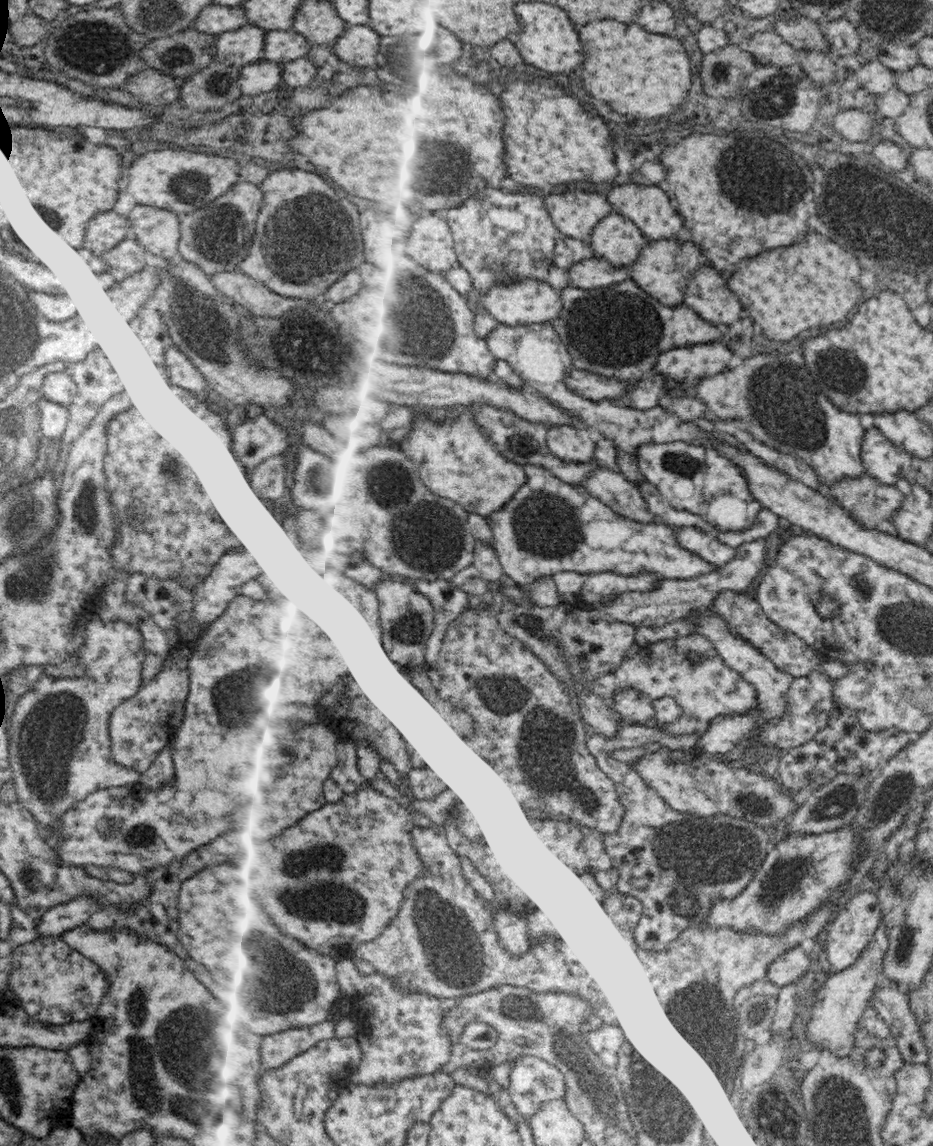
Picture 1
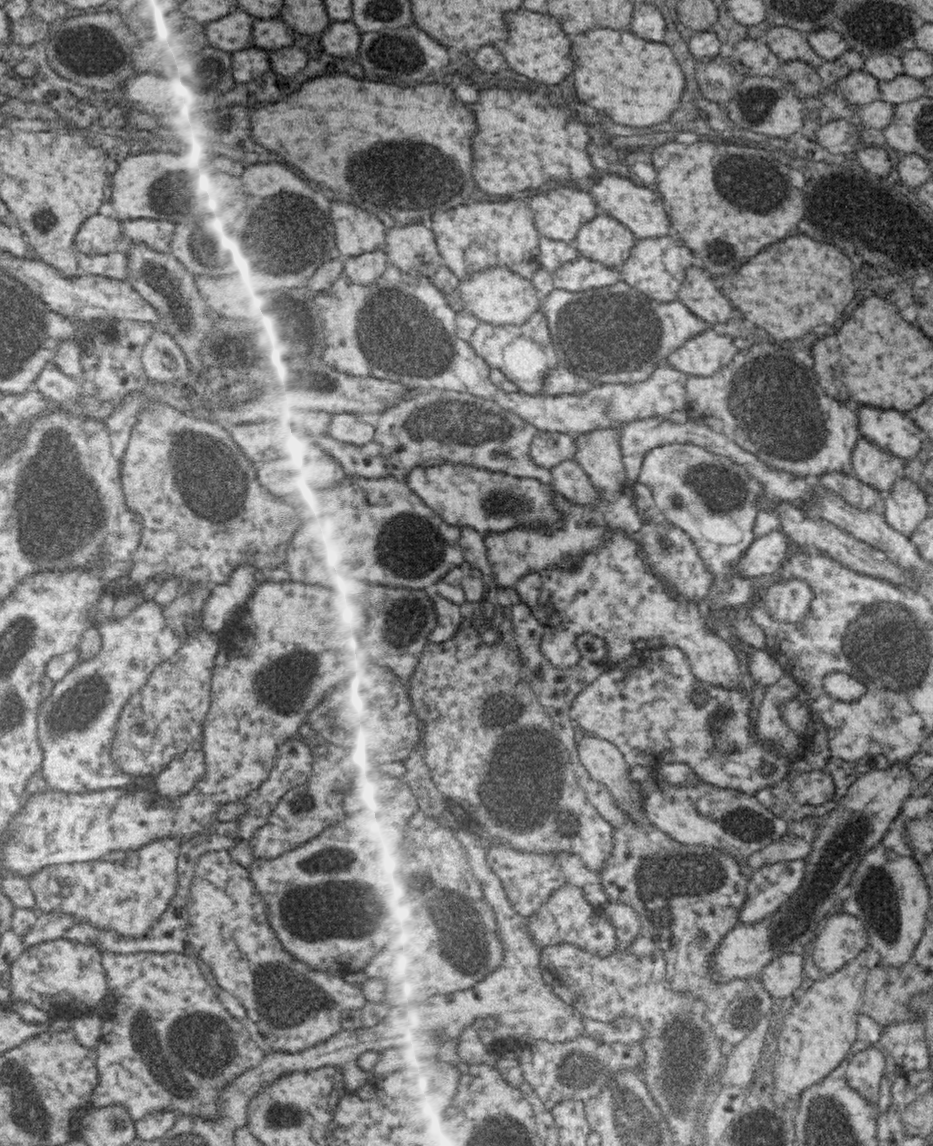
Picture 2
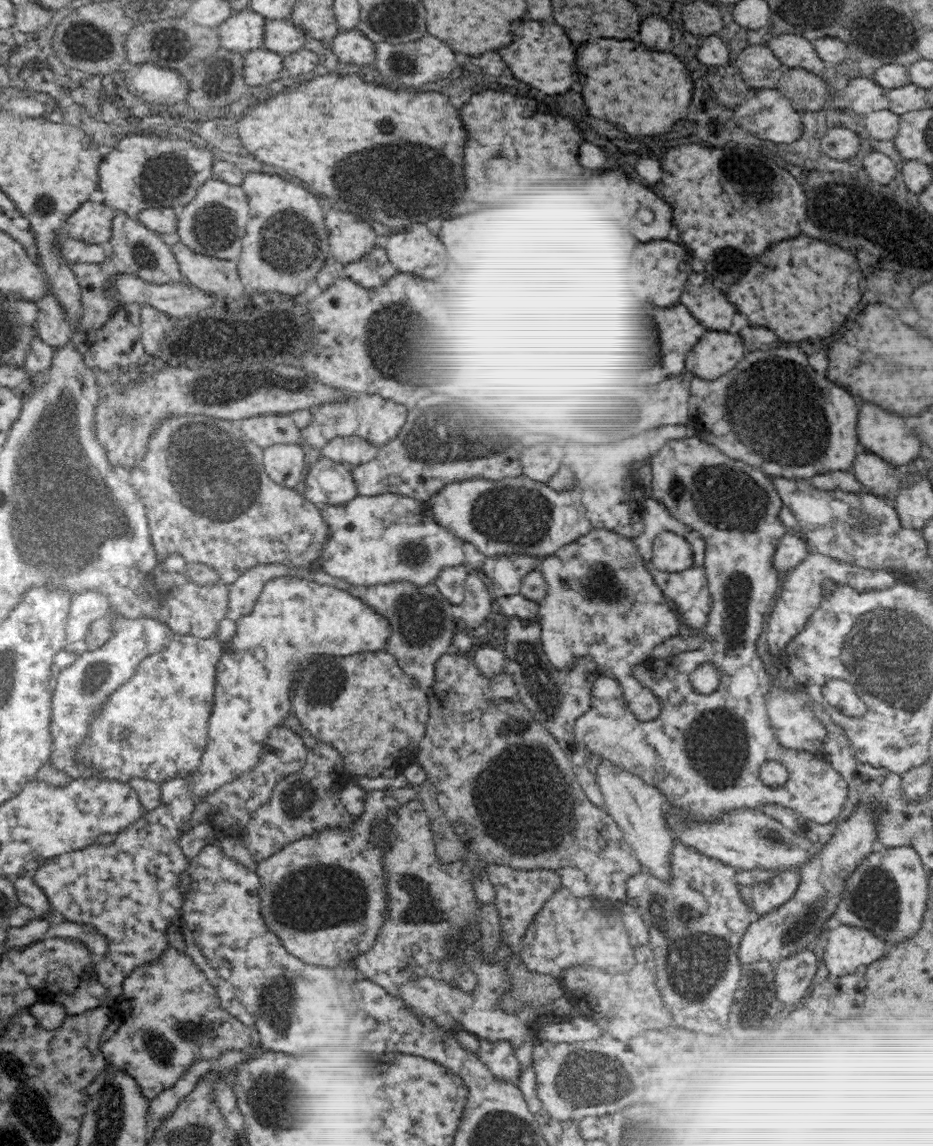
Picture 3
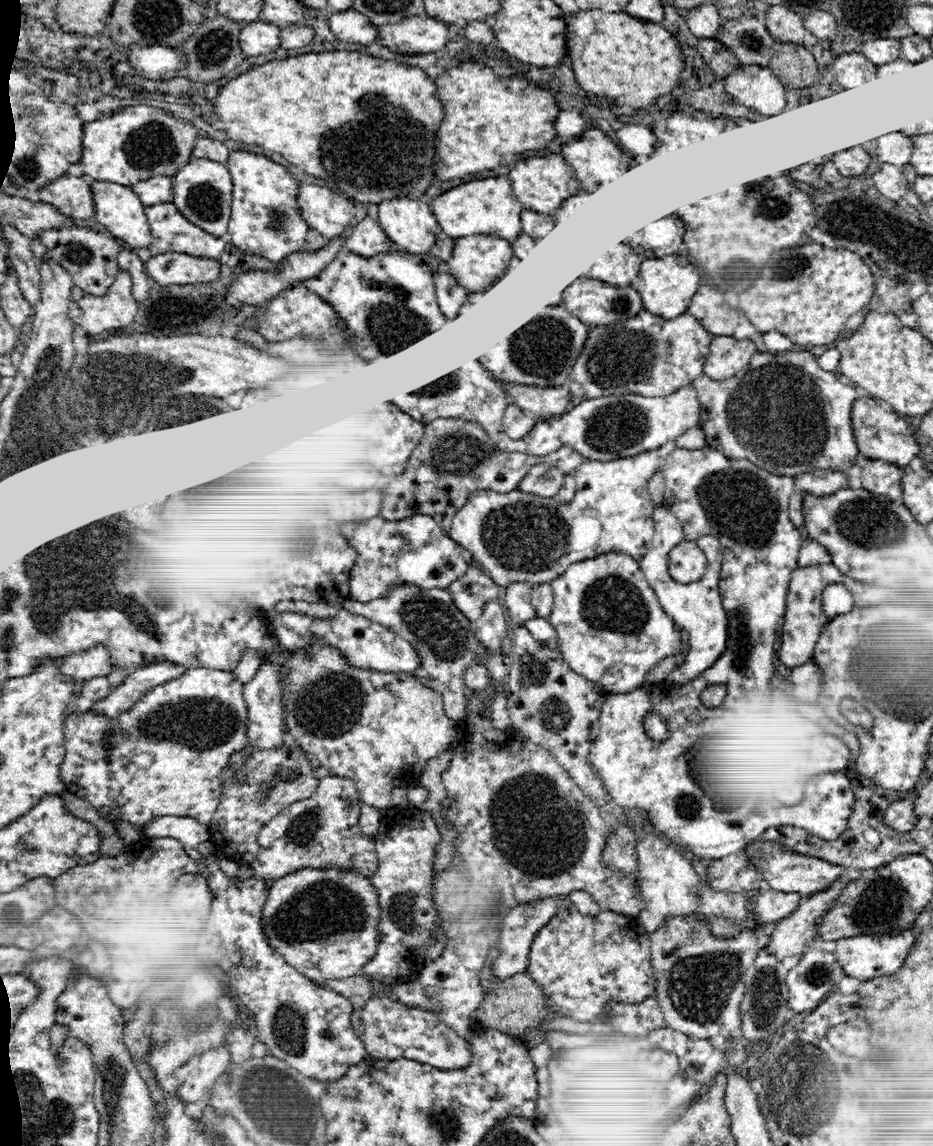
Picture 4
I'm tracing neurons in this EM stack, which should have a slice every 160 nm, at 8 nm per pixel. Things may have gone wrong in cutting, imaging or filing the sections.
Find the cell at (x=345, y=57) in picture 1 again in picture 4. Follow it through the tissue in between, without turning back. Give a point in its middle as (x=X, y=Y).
(x=349, y=26)

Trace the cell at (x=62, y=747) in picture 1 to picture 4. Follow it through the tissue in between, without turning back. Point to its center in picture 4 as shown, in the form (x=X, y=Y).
(x=122, y=697)

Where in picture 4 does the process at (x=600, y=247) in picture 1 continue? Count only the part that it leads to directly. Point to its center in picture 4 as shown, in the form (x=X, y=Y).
(x=610, y=262)

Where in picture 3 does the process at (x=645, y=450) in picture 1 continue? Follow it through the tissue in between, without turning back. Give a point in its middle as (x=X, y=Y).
(x=704, y=753)

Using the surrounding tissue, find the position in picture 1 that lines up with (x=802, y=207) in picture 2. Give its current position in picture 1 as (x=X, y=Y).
(x=816, y=198)

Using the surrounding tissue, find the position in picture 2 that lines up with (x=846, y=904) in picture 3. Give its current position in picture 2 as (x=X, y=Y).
(x=844, y=894)

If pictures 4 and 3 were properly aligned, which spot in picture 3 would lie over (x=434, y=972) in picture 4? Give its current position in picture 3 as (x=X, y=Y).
(x=427, y=958)

